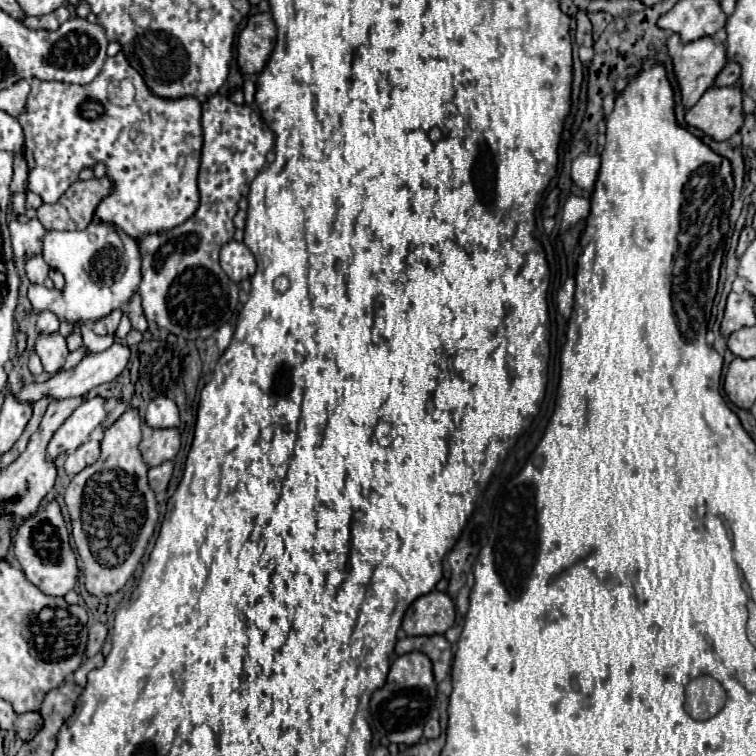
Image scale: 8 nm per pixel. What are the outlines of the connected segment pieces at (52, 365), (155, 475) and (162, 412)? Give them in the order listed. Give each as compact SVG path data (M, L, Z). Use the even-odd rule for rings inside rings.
M38 333L36 337L36 353L42 361L42 367L46 373L58 373L68 357L68 347L66 347L66 339L60 333Z
M166 461L166 463L158 465L158 467L148 469L148 483L150 483L154 493L166 491L170 477L172 477L172 461Z
M156 397L148 403L146 409L146 423L152 429L166 429L166 427L178 427L180 417L178 417L178 407L172 399L168 397Z

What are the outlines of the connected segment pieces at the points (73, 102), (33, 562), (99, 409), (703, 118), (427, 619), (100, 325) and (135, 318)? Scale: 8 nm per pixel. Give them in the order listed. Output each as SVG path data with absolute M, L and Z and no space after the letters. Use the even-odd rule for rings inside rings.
M118 53L114 57L108 57L104 67L102 67L102 73L88 85L66 85L66 83L60 83L60 81L40 81L40 79L32 79L30 81L30 93L28 93L28 99L26 99L26 105L24 105L24 111L16 117L16 121L22 125L22 131L24 131L24 157L26 157L26 163L28 163L28 189L38 193L42 197L44 203L56 203L62 193L78 179L80 171L82 169L88 169L88 167L94 167L96 163L104 163L106 165L106 175L110 177L112 181L112 187L110 187L110 193L108 197L104 197L100 201L100 219L106 221L106 223L114 223L118 225L124 233L128 233L130 237L136 237L136 239L142 239L150 233L160 233L160 231L168 231L180 223L184 223L186 219L190 219L194 215L194 211L198 209L198 203L200 203L200 197L198 197L198 169L200 169L200 151L202 151L202 125L200 125L200 115L202 115L202 109L200 109L200 101L194 99L194 97L184 97L184 99L176 99L176 101L170 101L170 99L162 99L162 97L156 97L150 93L150 89L146 87L146 83L142 81L140 73L130 67L130 63L126 61L124 53ZM116 79L128 79L134 83L136 87L136 97L134 101L128 105L128 107L116 107L108 101L108 93L106 93L106 87L110 81L116 81Z
M56 499L48 501L46 507L36 511L32 517L22 521L18 525L18 533L14 539L16 547L16 559L26 575L26 579L36 585L46 595L66 595L70 589L74 589L78 579L78 565L76 555L68 543L68 529L60 511L60 505Z
M102 397L86 399L54 433L46 449L46 459L54 461L60 453L72 453L74 449L78 449L82 443L90 439L90 433L96 427L100 427L104 419L106 419L104 399Z
M710 87L700 101L686 111L686 123L704 131L714 141L730 139L742 127L742 91L734 87Z
M434 589L418 597L402 619L406 635L436 635L454 625L454 603L448 593Z
M114 309L110 315L94 321L92 331L94 331L96 335L114 335L114 333L116 333L116 327L118 327L118 323L120 323L120 317L122 317L122 311L120 311L120 309Z
M134 293L134 297L130 299L128 303L128 317L130 317L130 323L134 329L138 329L140 333L144 333L148 329L146 325L146 317L144 317L144 311L142 311L142 305L140 305L140 297L138 293Z

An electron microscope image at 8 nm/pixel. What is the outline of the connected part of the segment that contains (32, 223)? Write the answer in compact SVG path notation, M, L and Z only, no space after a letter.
M30 219L26 223L10 221L8 229L10 229L12 249L16 257L32 257L42 253L42 237L46 229L38 219Z

